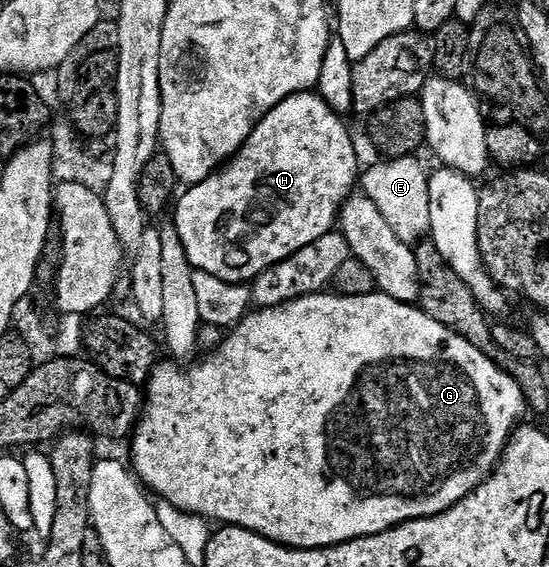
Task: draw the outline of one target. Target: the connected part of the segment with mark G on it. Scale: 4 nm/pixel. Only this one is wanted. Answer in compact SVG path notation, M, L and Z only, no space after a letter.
M316 293L310 295L299 296L297 299L287 300L286 303L277 304L274 307L262 307L253 309L236 326L228 332L229 335L202 363L190 362L189 368L184 371L184 366L178 365L176 362L165 361L158 362L147 378L147 385L143 391L143 406L141 415L138 419L135 430L132 432L133 439L133 463L132 470L135 472L136 478L154 496L160 497L162 500L169 502L171 505L180 510L188 511L193 515L199 515L206 521L218 519L218 524L228 525L231 527L242 527L248 531L254 531L256 535L261 535L265 539L269 539L273 543L279 543L283 547L296 547L298 551L310 551L316 547L338 547L341 543L350 543L353 539L362 539L368 535L378 535L387 529L397 527L401 523L406 523L412 519L426 519L432 515L447 510L458 503L462 497L469 495L484 480L490 470L490 464L481 463L481 459L496 460L504 450L506 443L509 441L510 435L513 433L514 427L518 426L521 414L526 414L527 404L525 396L521 392L521 386L513 380L512 374L508 370L501 371L501 367L497 363L492 363L484 354L482 348L471 345L471 341L467 341L463 337L459 337L459 333L455 333L451 329L447 329L443 325L439 325L439 321L435 321L431 317L427 317L427 313L422 311L420 306L411 303L400 303L395 301L395 297L374 293L371 295L343 295L340 293Z

